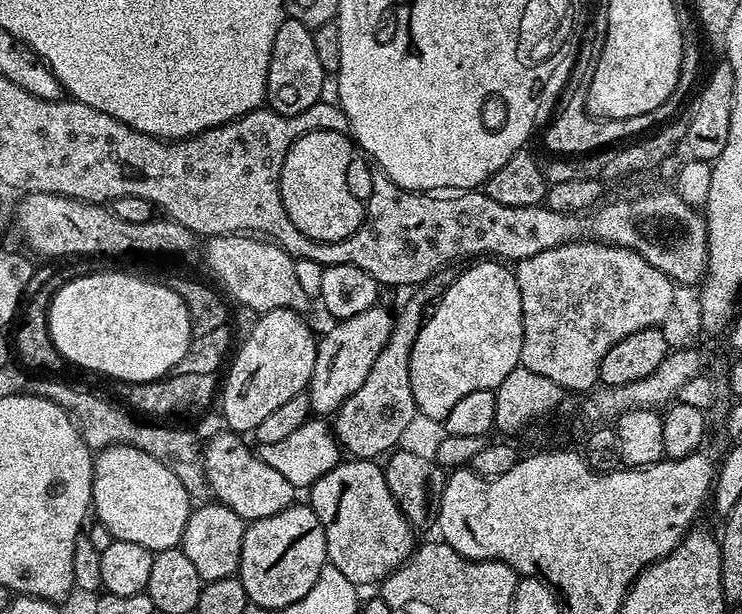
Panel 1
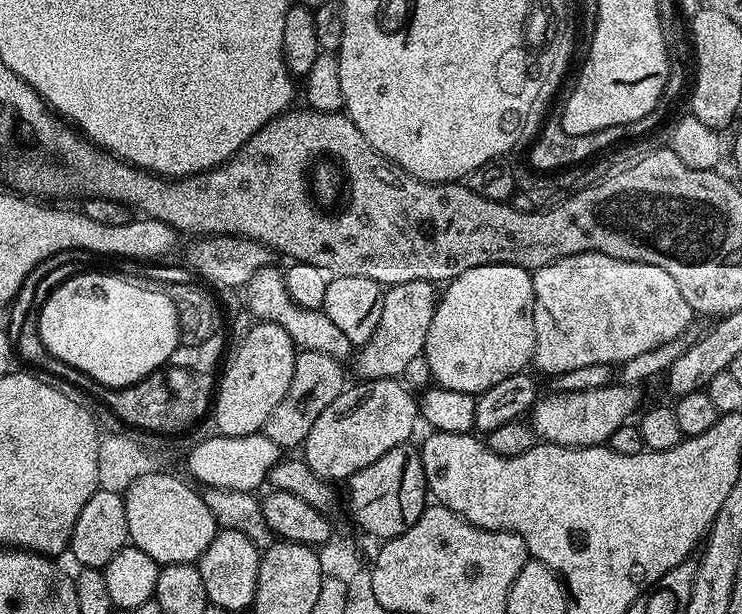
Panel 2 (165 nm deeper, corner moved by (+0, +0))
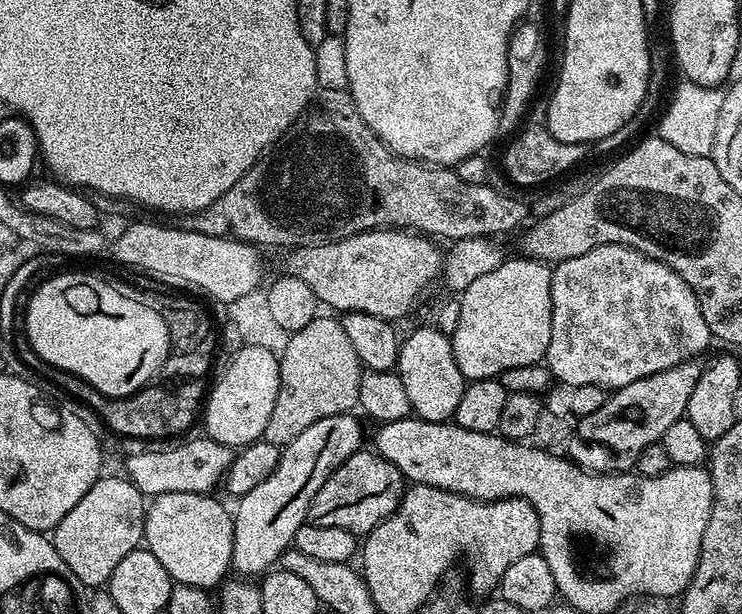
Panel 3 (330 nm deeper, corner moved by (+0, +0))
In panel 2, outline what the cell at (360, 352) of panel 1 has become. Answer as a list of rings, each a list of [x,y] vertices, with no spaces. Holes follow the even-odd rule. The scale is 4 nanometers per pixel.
[[[431,280],[393,284],[385,291],[382,318],[370,342],[359,345],[355,353],[356,372],[361,381],[391,380],[403,377],[403,372],[424,354],[426,334],[434,318],[438,292]]]

